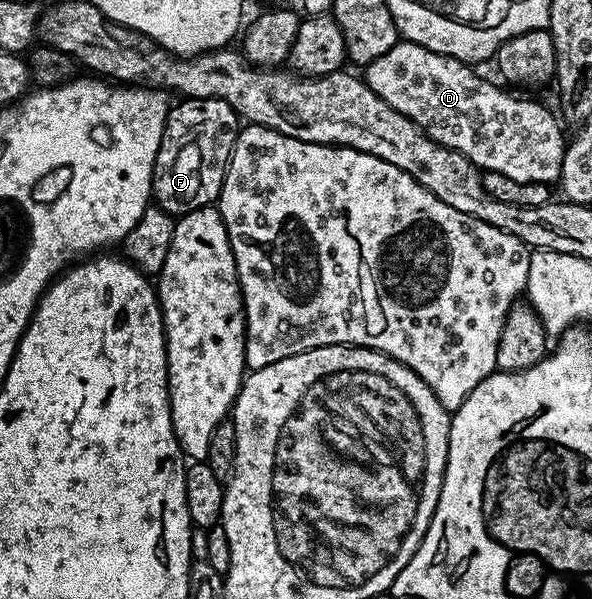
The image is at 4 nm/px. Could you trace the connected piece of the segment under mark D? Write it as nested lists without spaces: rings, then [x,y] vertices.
[[[399,40],[388,52],[365,67],[364,81],[389,107],[408,116],[430,139],[460,152],[481,171],[501,172],[520,183],[557,183],[561,179],[566,147],[566,136],[562,134],[557,115],[554,116],[544,105],[534,100],[518,98],[502,90],[473,70],[471,65],[454,57],[446,57],[422,45]]]

